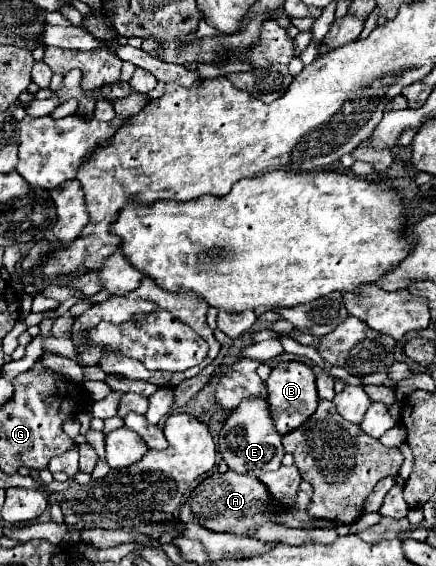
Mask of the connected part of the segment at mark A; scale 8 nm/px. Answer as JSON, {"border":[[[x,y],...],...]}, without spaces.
{"border":[[[216,471],[210,477],[202,479],[192,489],[190,497],[180,507],[180,521],[184,521],[184,523],[198,523],[198,525],[204,525],[210,531],[226,531],[226,533],[248,535],[250,537],[250,533],[254,533],[256,527],[260,527],[264,521],[278,521],[278,523],[284,523],[288,527],[304,527],[306,523],[314,523],[316,519],[312,519],[306,513],[310,497],[312,497],[312,487],[308,487],[308,483],[304,481],[300,485],[296,509],[290,511],[290,515],[286,515],[286,513],[280,515],[280,513],[274,511],[276,505],[270,499],[268,489],[258,479],[240,475],[236,471],[226,471],[226,473],[218,473]]]}

